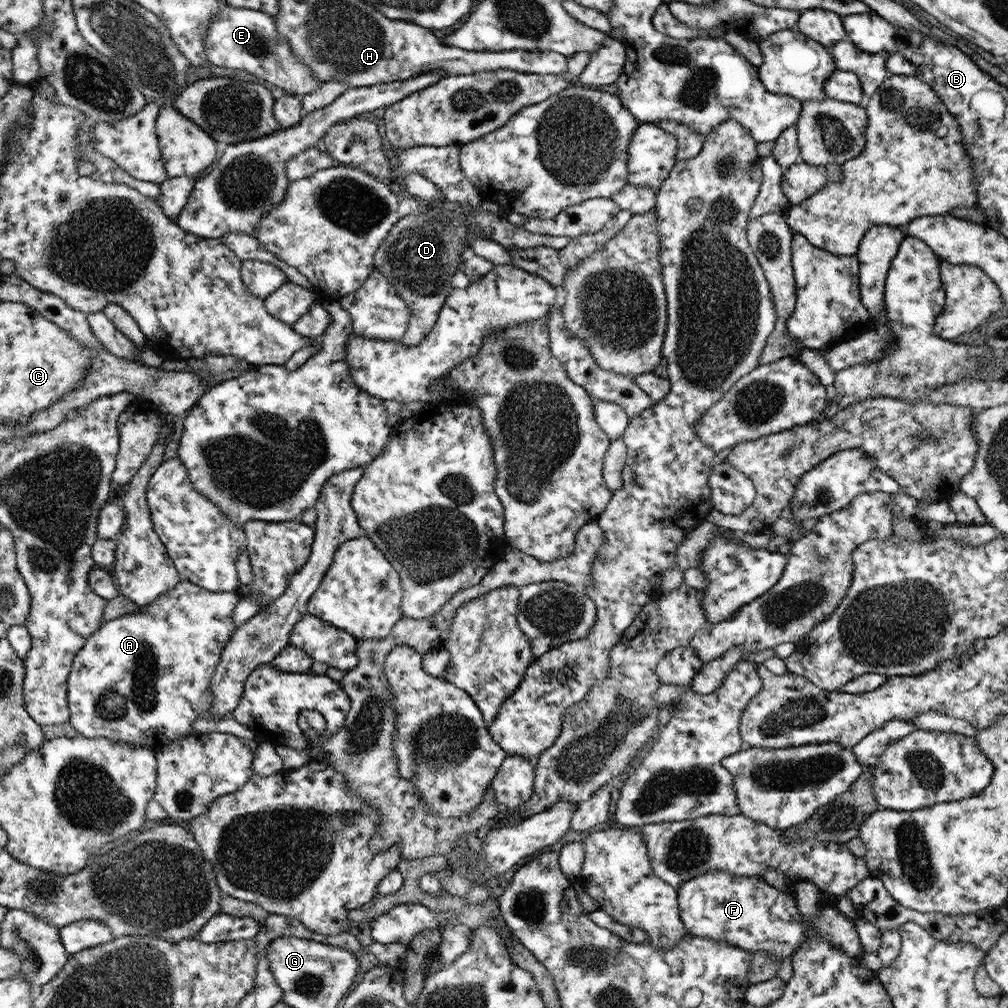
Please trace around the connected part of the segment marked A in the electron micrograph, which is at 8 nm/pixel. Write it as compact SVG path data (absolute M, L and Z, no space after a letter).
M181 578L171 590L162 594L151 604L141 606L137 613L127 614L103 623L98 631L95 632L95 636L91 636L91 644L87 644L87 648L83 648L83 652L79 652L79 656L75 656L75 664L70 666L71 720L68 721L71 728L76 731L77 735L80 734L87 738L118 740L119 742L128 742L129 745L135 745L137 748L143 746L143 748L155 750L190 734L194 722L203 714L206 714L211 703L214 702L209 692L209 679L211 679L211 675L213 675L213 671L219 662L222 649L228 642L227 639L232 636L231 631L233 631L234 624L231 616L239 599L236 592L209 592L193 581Z

